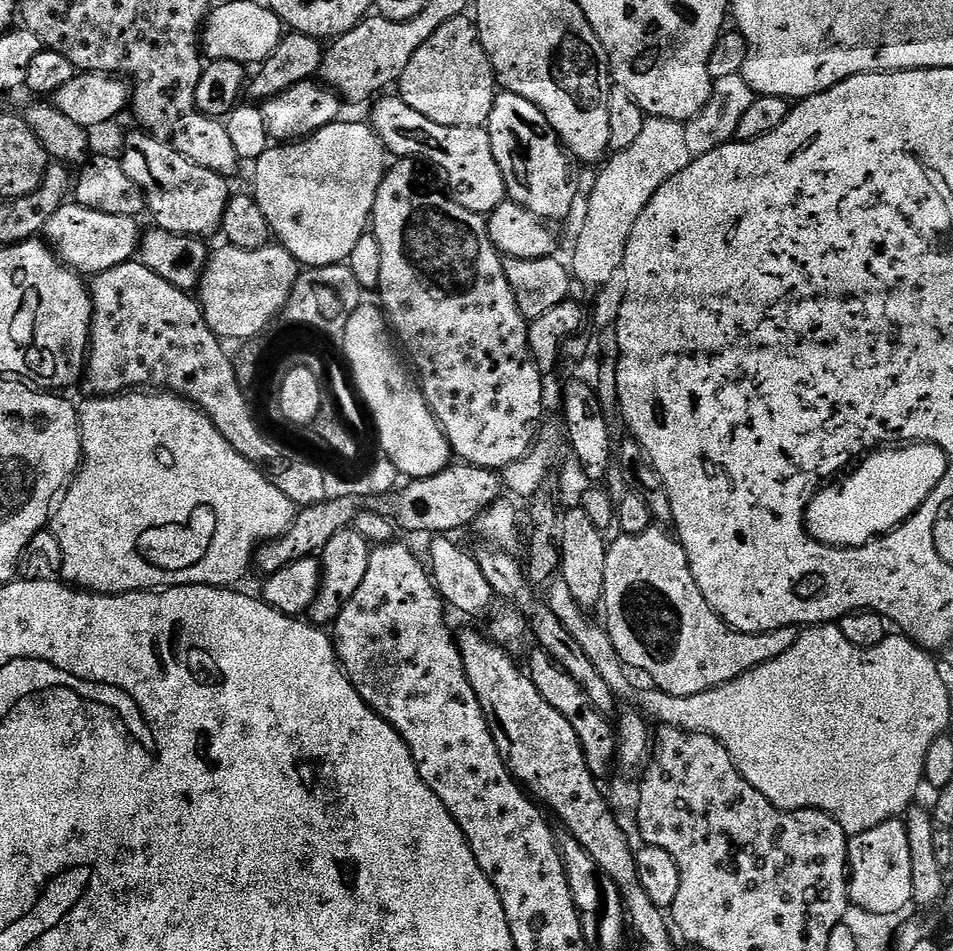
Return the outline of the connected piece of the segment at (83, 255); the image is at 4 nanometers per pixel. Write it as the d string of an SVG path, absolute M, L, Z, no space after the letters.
M66 202L46 222L42 233L43 239L54 249L62 264L67 264L73 272L84 278L91 278L110 270L114 266L129 263L137 255L140 247L142 228L139 228L137 217L122 214L102 214L102 210L90 210L75 202Z

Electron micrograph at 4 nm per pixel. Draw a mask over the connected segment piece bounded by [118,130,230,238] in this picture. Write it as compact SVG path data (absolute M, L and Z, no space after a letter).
M135 130L124 140L124 149L118 152L122 170L126 170L130 182L144 191L147 211L152 212L155 227L182 234L209 238L220 232L220 223L226 214L230 189L223 176L190 162L178 150L163 144L158 138L143 130Z

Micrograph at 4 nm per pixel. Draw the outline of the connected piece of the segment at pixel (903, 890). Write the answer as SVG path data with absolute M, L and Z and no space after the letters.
M903 819L887 820L848 841L848 899L871 914L898 914L912 901L913 867Z

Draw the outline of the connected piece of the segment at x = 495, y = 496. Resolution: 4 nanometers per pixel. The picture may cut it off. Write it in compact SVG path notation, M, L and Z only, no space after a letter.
M463 462L449 463L436 476L411 479L405 484L393 496L367 497L366 508L369 512L390 513L395 523L408 532L456 534L452 532L467 524L468 527L475 525L476 519L502 496L502 476L499 471Z

